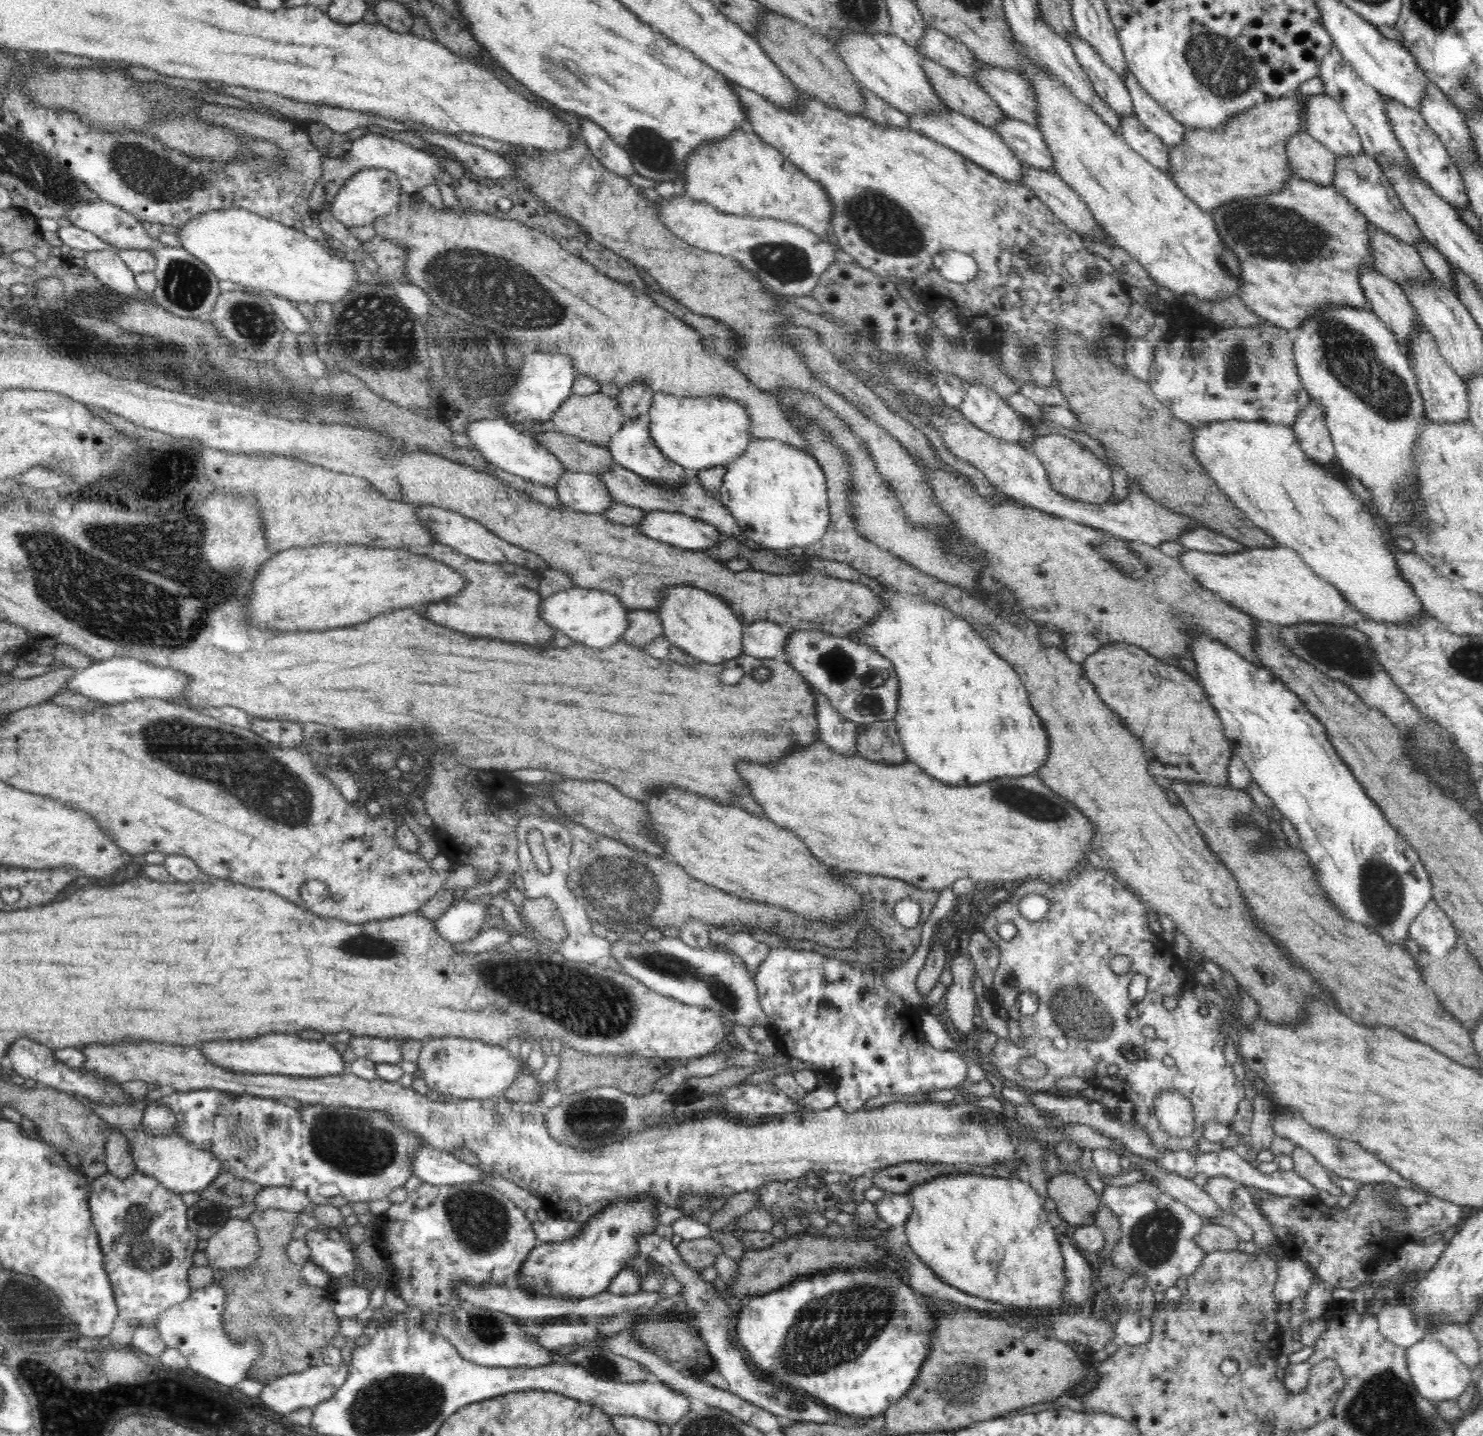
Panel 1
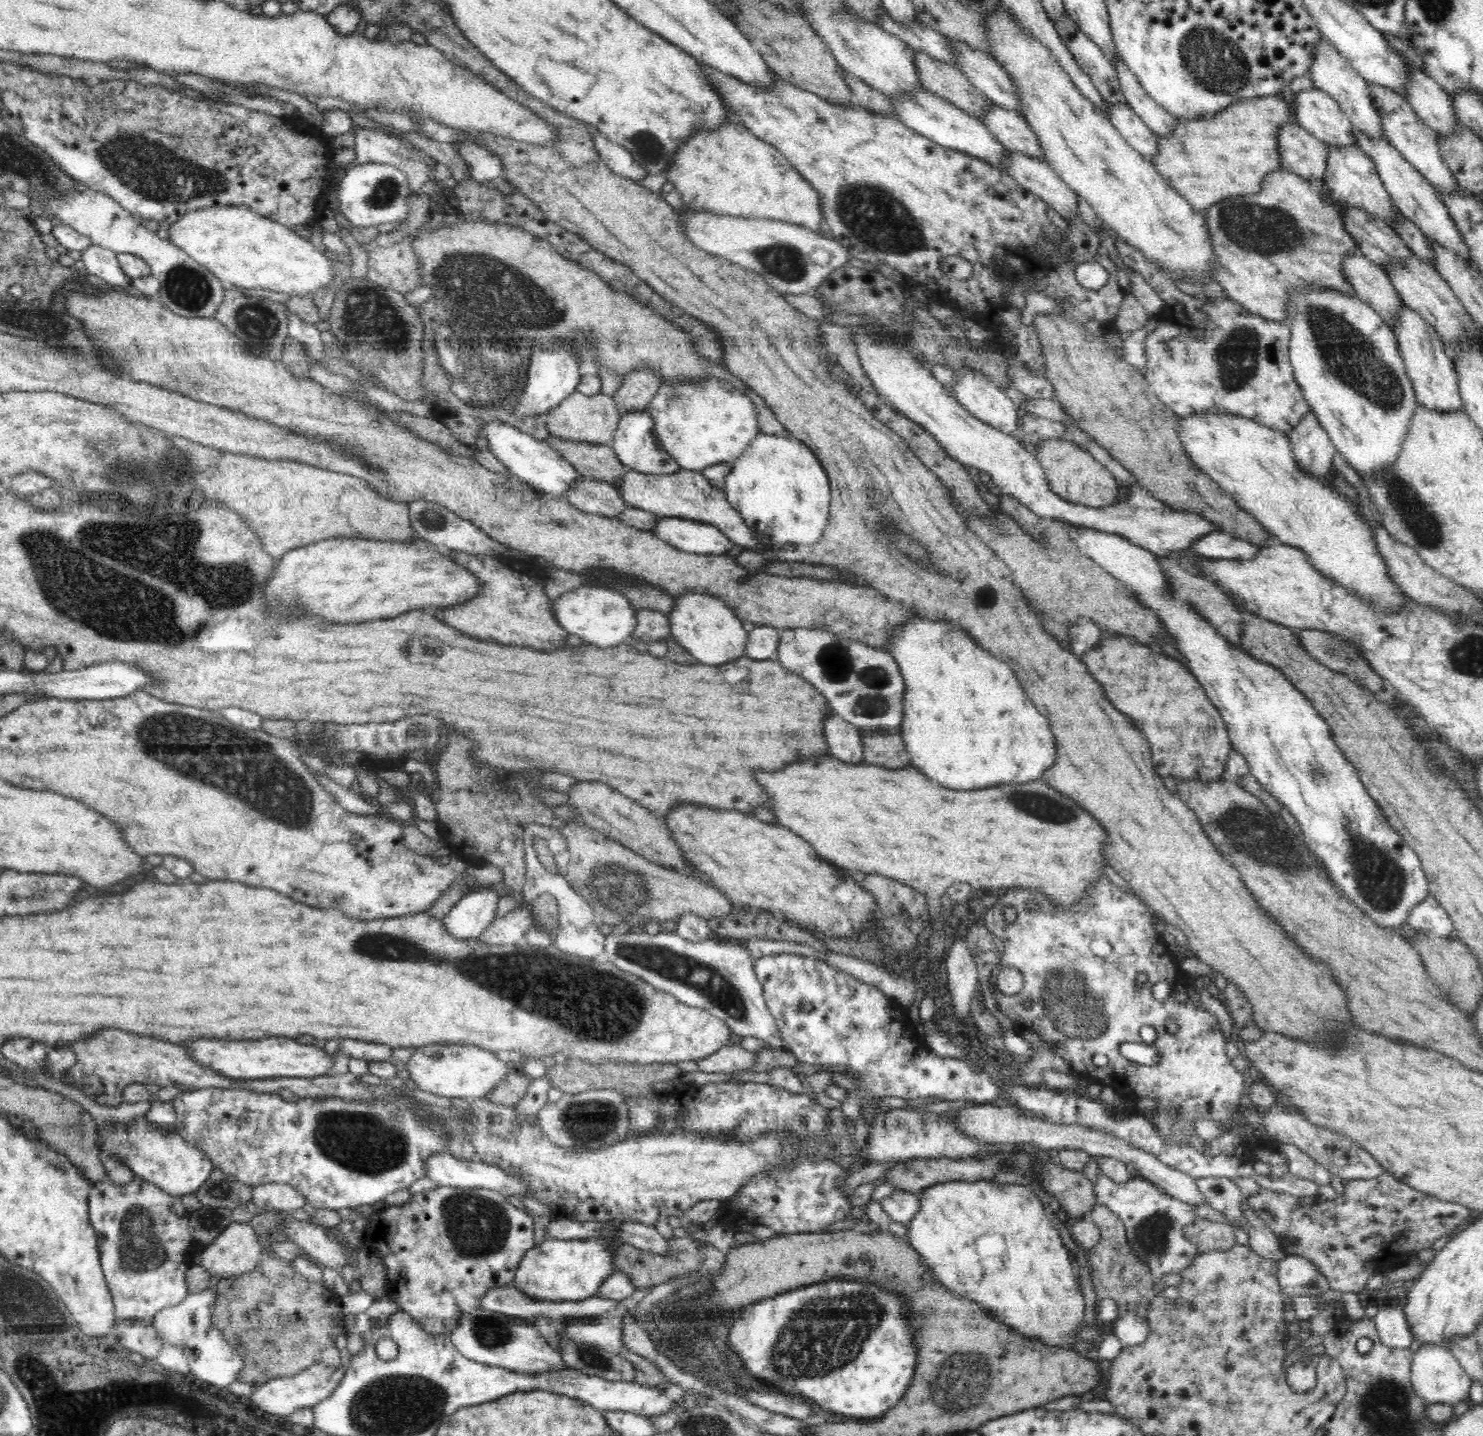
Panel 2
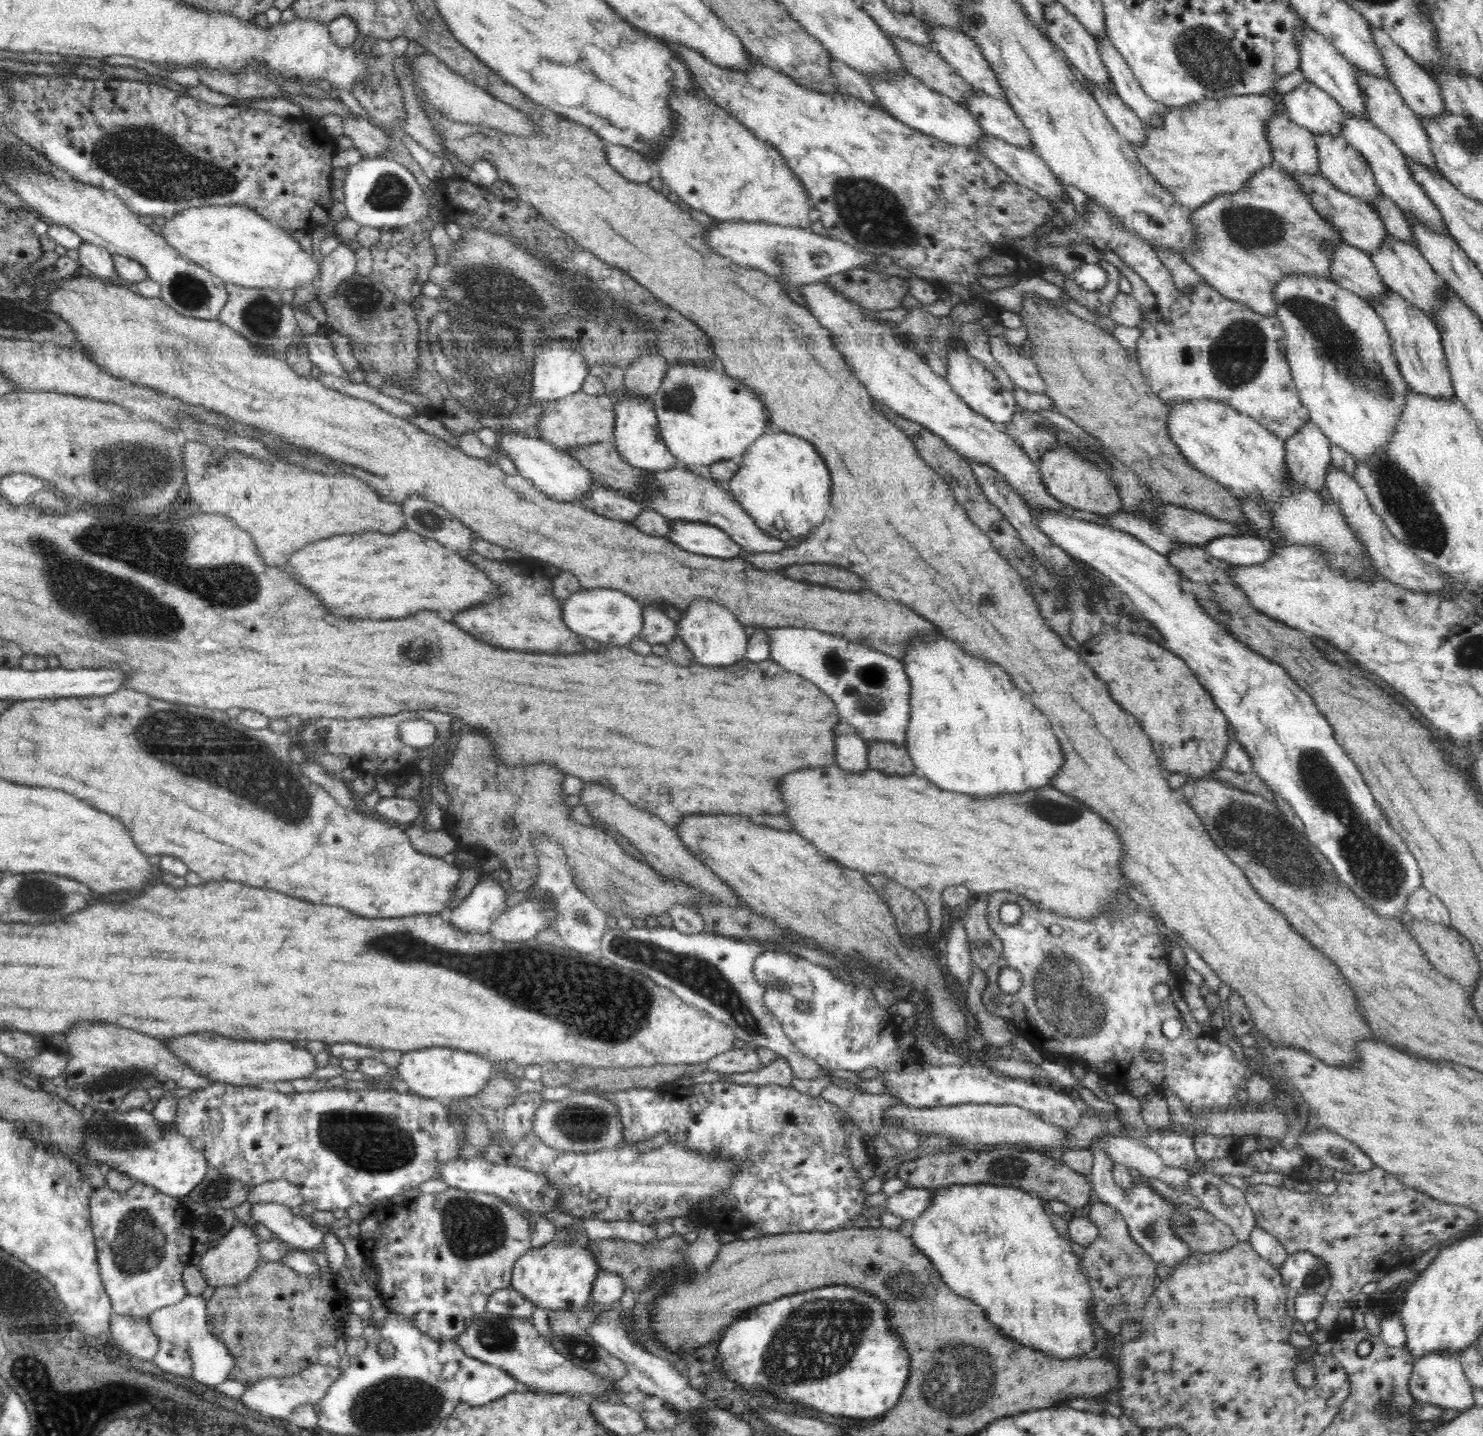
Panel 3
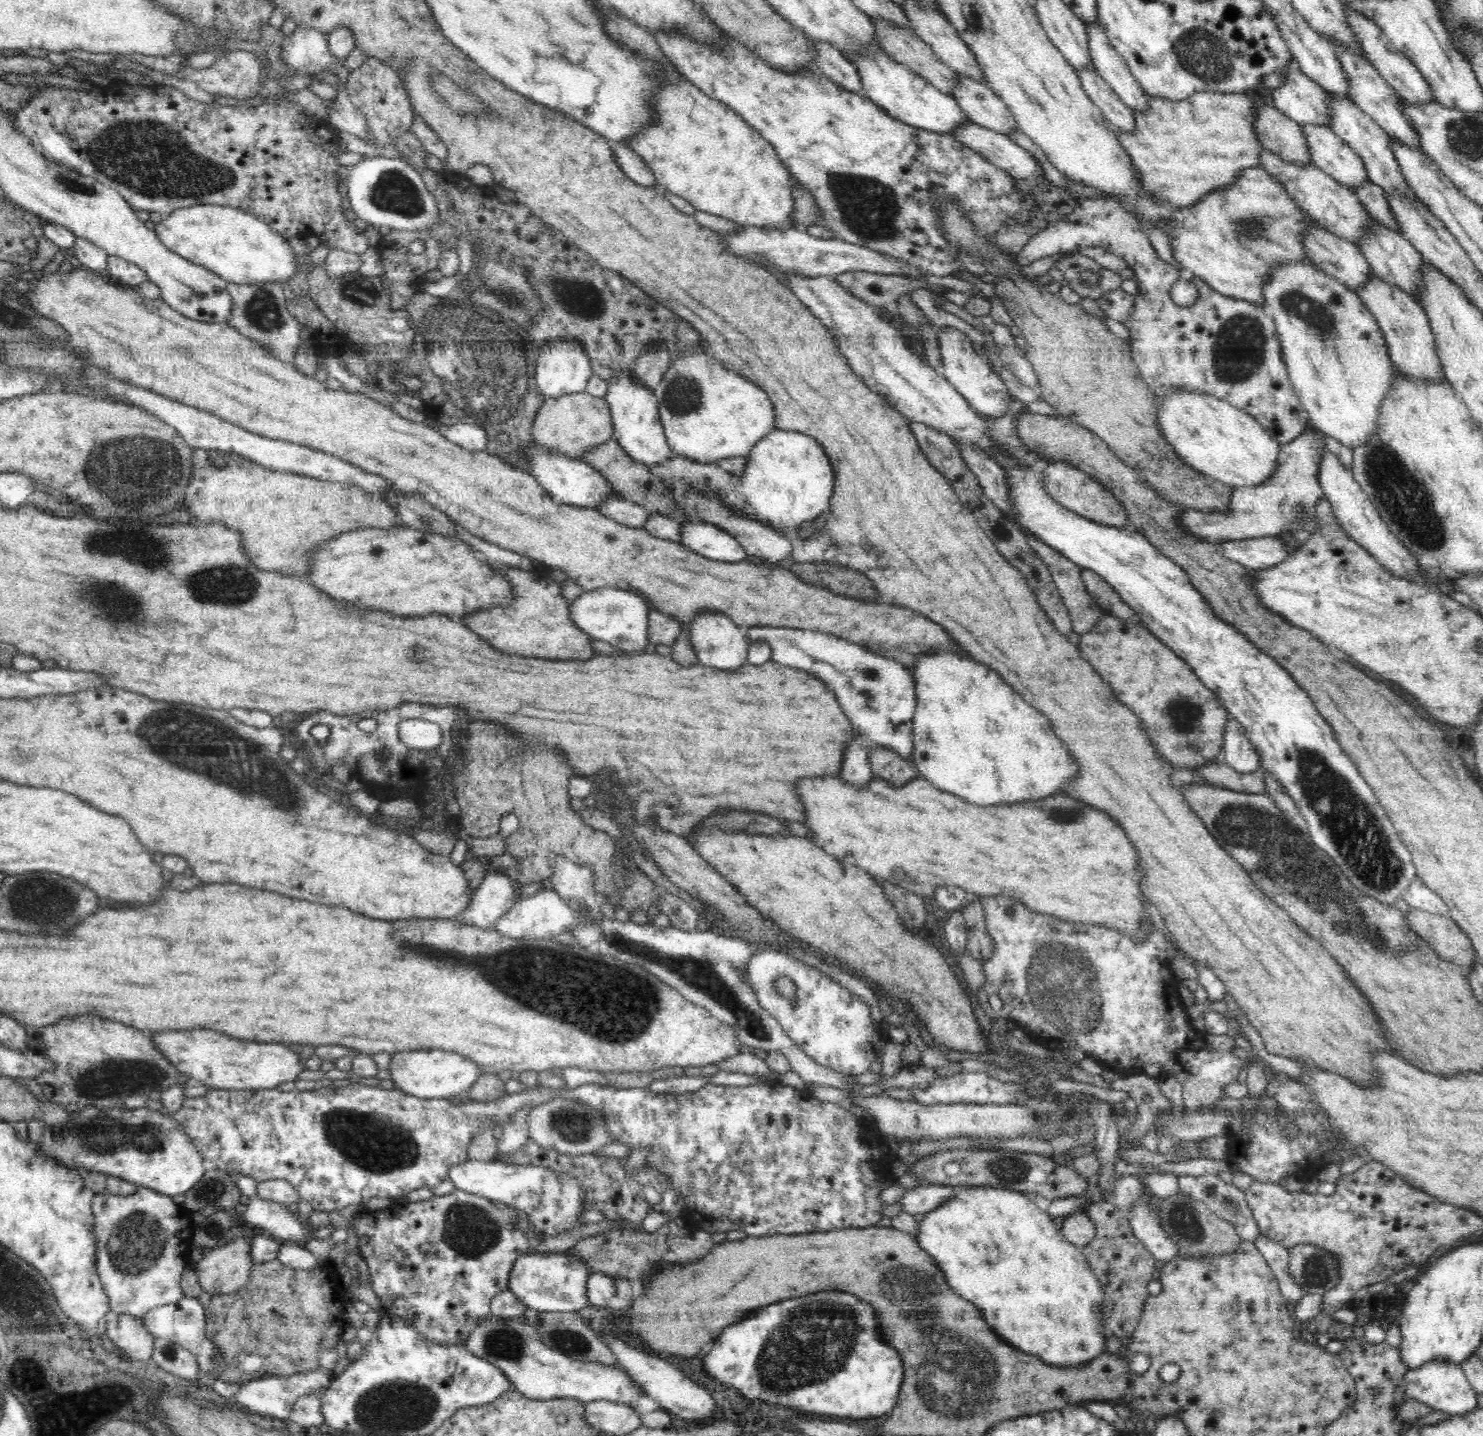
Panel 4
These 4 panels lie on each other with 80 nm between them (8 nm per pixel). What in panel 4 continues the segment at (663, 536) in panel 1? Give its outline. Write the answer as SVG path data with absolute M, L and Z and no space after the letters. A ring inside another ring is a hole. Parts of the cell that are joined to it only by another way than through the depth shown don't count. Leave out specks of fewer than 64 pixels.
M686 521L681 524L679 542L695 553L715 561L733 563L744 561L748 556L746 549L733 535L712 523Z

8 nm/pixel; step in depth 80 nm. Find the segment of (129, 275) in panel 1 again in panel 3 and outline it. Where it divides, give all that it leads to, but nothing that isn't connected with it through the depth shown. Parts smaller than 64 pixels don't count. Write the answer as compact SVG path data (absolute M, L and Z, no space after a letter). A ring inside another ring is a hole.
M84 242L78 248L79 263L88 269L92 276L114 283L121 283L115 270L113 254L96 244Z

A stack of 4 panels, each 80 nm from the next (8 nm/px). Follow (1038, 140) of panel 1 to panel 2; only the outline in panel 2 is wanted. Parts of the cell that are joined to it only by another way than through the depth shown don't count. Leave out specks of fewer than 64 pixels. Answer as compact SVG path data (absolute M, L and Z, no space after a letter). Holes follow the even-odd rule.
M997 104L988 106L982 116L982 122L1009 152L1022 153L1045 162L1042 145L1024 116Z

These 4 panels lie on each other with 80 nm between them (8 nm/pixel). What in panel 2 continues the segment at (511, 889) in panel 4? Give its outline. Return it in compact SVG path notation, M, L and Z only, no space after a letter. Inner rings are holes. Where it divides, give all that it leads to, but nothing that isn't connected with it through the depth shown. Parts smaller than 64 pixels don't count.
M494 886L473 888L446 913L446 916L441 920L443 926L452 936L458 939L477 938L495 919L494 913L500 898L500 891L494 891Z

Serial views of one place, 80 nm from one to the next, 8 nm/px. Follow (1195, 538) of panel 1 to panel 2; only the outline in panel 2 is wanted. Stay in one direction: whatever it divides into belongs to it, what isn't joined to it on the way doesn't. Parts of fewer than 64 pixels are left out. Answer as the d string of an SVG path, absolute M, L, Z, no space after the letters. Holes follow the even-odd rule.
M1220 530L1203 534L1188 546L1188 549L1197 552L1199 556L1224 560L1248 560L1255 557L1260 548Z

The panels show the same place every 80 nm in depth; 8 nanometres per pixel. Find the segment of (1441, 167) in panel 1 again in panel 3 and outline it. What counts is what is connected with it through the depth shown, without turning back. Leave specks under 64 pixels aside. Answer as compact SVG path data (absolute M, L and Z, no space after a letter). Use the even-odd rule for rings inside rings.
M1354 67L1354 73L1358 77L1358 85L1364 97L1364 105L1371 121L1386 133L1394 144L1407 156L1409 160L1413 160L1420 166L1425 166L1435 172L1440 172L1438 165L1436 165L1436 157L1432 155L1432 147L1430 147L1430 137L1426 127L1422 125L1420 116L1417 115L1402 98L1399 90L1390 82L1388 78L1378 78L1373 74L1366 74Z

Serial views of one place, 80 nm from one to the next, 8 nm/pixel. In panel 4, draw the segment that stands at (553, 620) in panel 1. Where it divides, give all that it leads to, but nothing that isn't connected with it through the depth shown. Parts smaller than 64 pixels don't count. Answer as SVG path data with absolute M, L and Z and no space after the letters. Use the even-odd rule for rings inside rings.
M602 587L593 591L585 591L569 604L571 621L582 632L589 634L595 640L603 640L626 652L642 652L649 642L648 613L646 601L637 593L614 587Z

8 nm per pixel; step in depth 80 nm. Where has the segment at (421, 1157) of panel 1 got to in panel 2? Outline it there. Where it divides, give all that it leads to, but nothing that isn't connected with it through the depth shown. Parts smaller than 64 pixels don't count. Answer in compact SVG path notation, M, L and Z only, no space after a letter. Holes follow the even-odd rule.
M450 1152L434 1153L426 1160L427 1178L438 1187L455 1187L458 1189L478 1189L496 1190L504 1197L510 1197L513 1201L518 1201L520 1195L530 1195L524 1178L516 1178L508 1175L501 1167L493 1166L476 1158L471 1160L458 1160Z

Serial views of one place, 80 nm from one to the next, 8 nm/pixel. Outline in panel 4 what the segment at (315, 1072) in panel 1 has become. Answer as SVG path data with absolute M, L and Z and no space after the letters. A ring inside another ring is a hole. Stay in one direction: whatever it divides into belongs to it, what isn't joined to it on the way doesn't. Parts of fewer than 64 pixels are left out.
M180 1030L154 1034L154 1045L178 1071L196 1084L222 1090L276 1089L283 1082L297 1081L304 1072L304 1058L286 1044L258 1044L234 1040L214 1030Z

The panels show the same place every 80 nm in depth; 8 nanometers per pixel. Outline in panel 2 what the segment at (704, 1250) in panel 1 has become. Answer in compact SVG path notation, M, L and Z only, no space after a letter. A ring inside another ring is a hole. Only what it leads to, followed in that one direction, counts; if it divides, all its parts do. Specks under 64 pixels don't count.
M692 1236L672 1237L668 1240L668 1252L661 1254L653 1254L652 1252L636 1248L631 1244L615 1243L614 1249L614 1268L620 1272L626 1273L630 1277L630 1281L634 1283L636 1290L644 1288L652 1288L671 1279L685 1276L692 1271L701 1269L702 1263L702 1241L695 1240Z

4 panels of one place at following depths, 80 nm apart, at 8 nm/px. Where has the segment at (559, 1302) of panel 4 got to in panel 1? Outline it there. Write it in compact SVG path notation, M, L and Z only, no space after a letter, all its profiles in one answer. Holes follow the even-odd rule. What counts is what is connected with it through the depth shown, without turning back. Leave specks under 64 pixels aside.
M650 1195L613 1202L593 1217L572 1238L538 1243L530 1251L516 1275L522 1290L530 1295L563 1299L601 1294L608 1289L612 1278L626 1269L626 1262L641 1254L638 1238L655 1232L660 1223L654 1197Z

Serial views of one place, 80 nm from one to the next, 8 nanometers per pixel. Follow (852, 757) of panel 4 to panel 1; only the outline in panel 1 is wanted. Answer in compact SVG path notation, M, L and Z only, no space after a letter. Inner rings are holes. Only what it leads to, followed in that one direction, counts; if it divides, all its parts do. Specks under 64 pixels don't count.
M812 689L816 699L816 718L820 726L822 742L826 742L832 750L840 754L856 754L856 740L858 740L858 724L844 718L836 708L831 706L829 699L818 690Z

